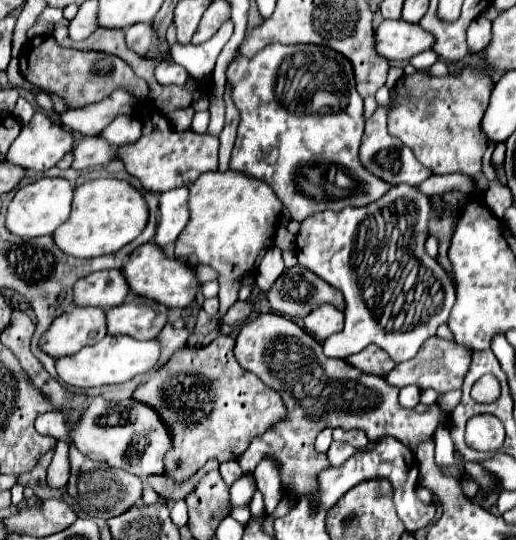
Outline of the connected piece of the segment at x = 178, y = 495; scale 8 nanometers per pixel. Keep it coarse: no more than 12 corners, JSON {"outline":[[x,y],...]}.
{"outline":[[212,458],[181,486],[165,476],[147,476],[145,482],[161,500],[175,504],[194,490],[199,480],[220,466]]}

